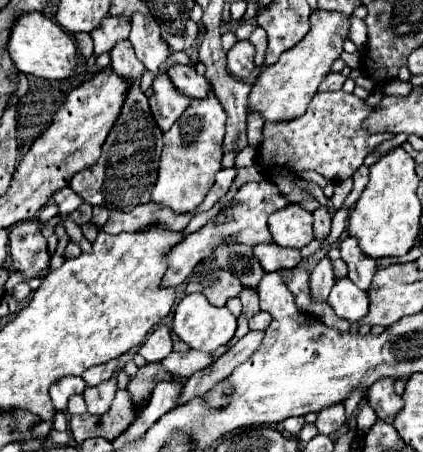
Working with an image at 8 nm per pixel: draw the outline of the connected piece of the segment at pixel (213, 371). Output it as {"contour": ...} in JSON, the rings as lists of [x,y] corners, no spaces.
{"contour":[[[249,332],[235,346],[231,346],[223,356],[219,356],[215,364],[189,376],[177,404],[179,406],[187,404],[187,400],[193,400],[193,396],[205,396],[217,382],[225,380],[241,362],[245,362],[257,350],[261,340],[263,340],[263,332]]]}

